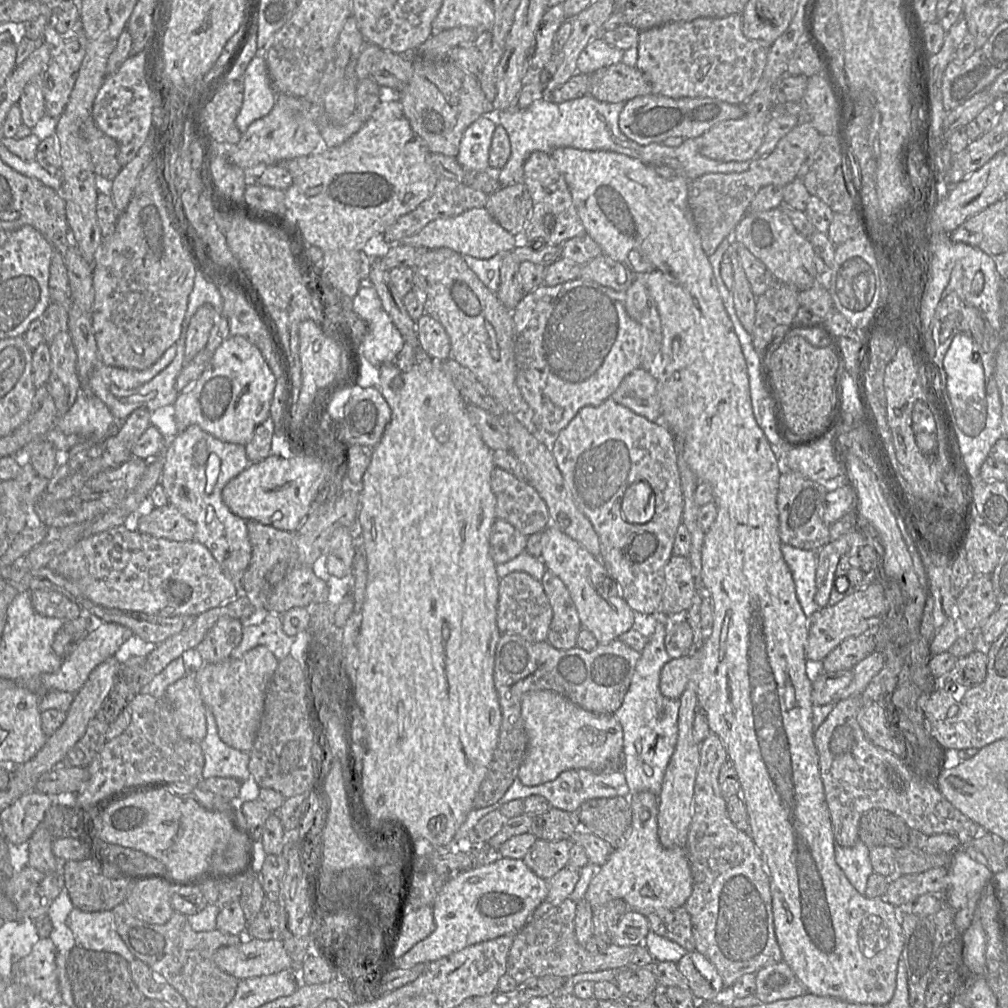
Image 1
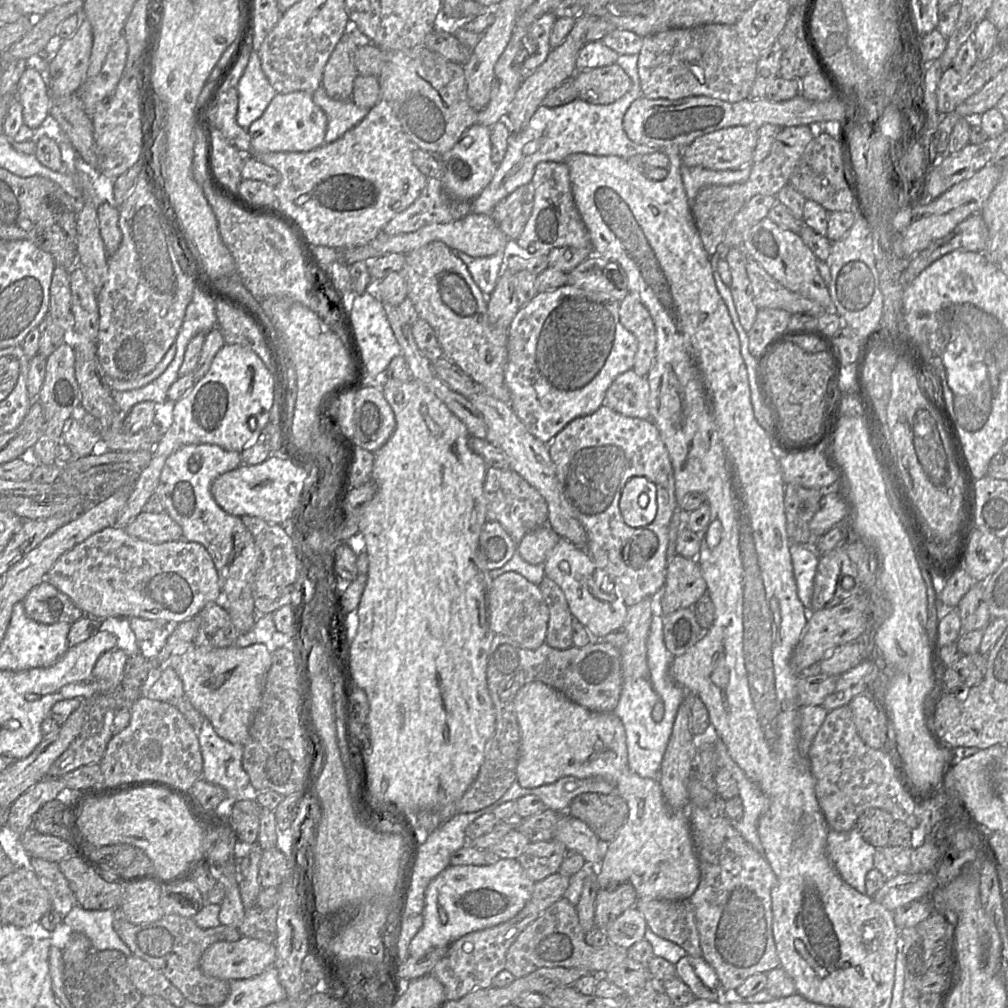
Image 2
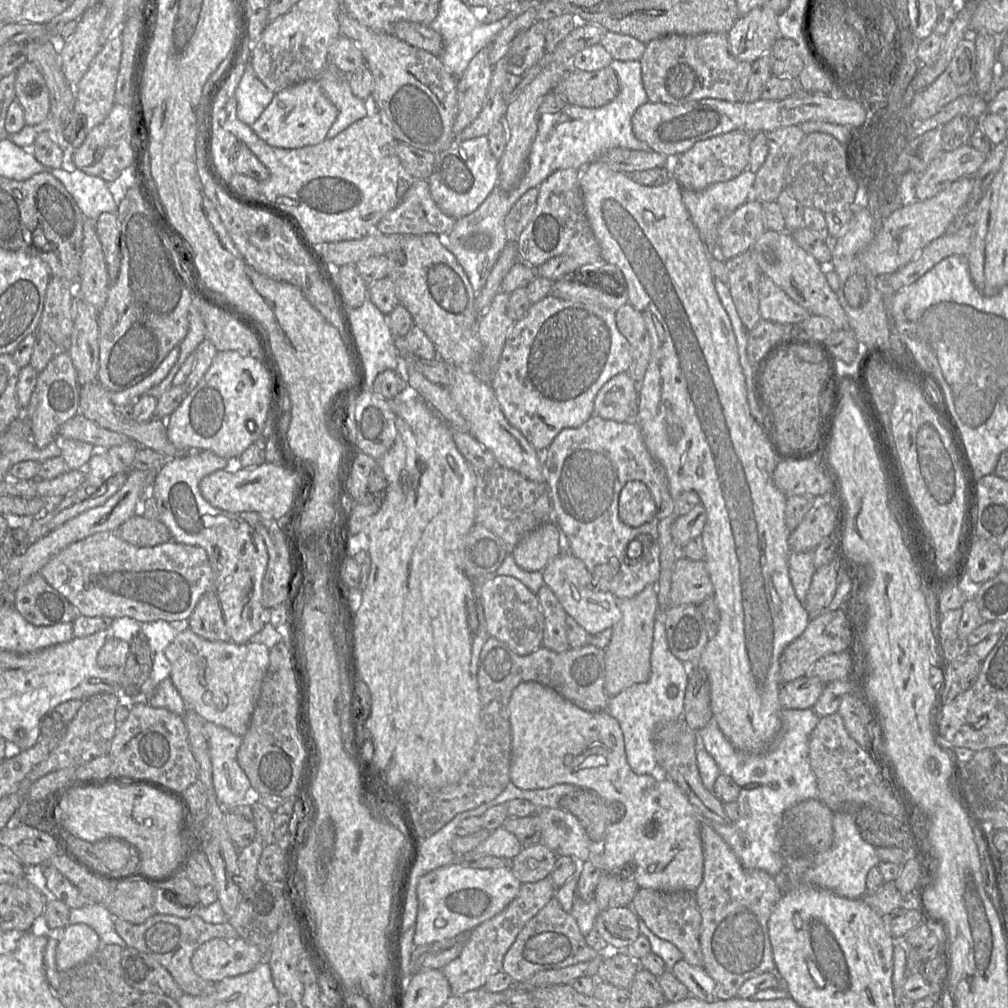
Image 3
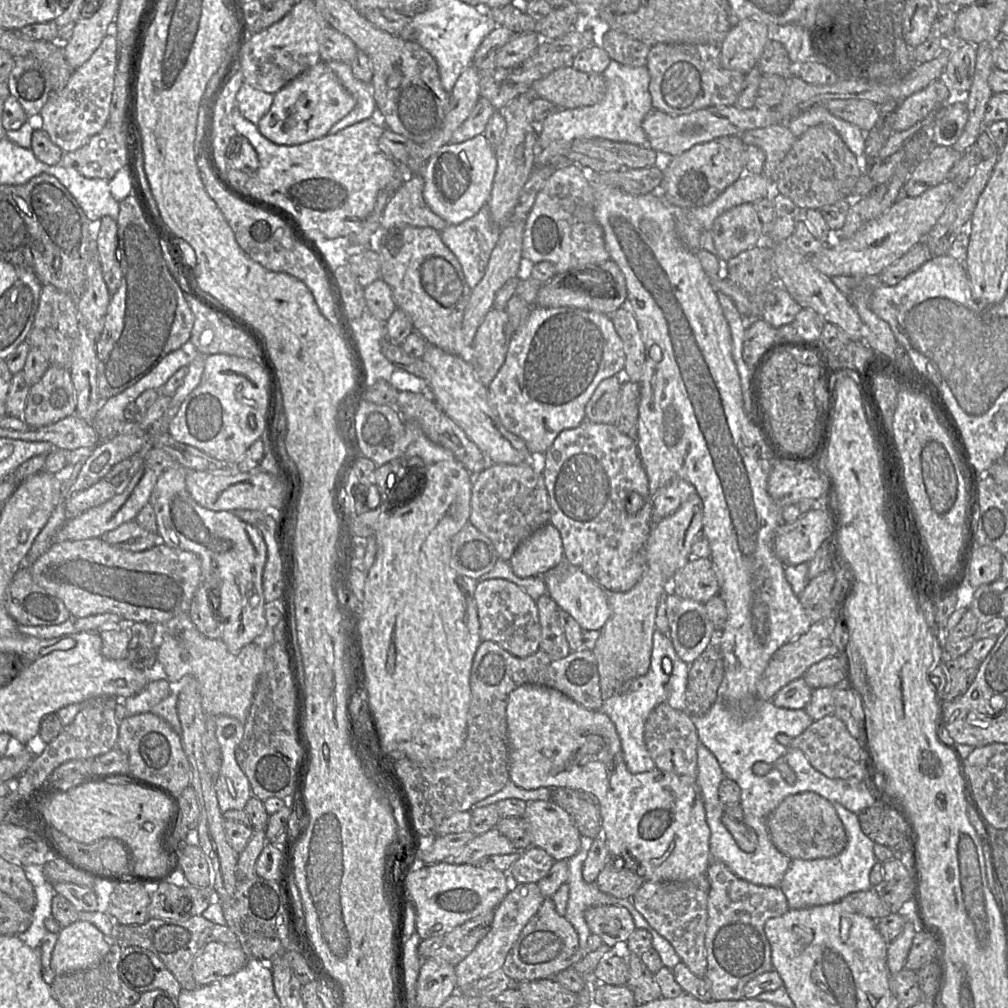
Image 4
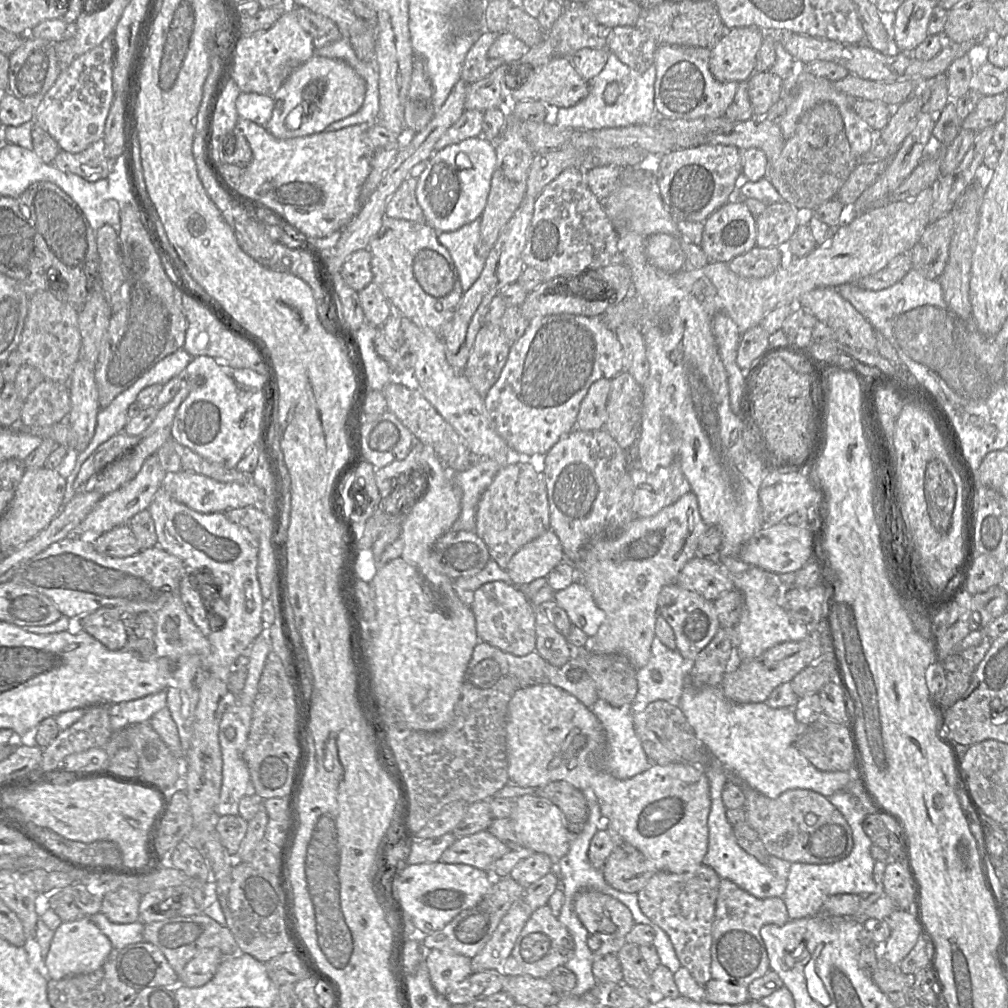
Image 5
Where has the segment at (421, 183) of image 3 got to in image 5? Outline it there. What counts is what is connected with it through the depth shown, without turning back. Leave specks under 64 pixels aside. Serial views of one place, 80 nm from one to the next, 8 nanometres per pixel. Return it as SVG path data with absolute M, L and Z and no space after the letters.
M407 177L389 198L385 215L390 218L413 222L425 222L425 217L416 199L417 178Z

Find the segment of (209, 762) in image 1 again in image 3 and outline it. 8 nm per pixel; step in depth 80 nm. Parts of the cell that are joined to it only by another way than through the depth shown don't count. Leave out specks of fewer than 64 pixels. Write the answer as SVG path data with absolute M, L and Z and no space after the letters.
M203 721L212 764L212 782L219 804L236 807L242 804L250 782L237 762L242 738L230 730Z

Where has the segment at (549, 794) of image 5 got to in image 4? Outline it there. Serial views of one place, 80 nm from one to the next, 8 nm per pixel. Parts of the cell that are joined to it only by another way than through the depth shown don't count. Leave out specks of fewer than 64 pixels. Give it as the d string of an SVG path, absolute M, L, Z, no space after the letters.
M554 787L551 788L550 800L569 814L582 836L595 839L601 836L602 818L599 806L592 796L594 795L583 790Z

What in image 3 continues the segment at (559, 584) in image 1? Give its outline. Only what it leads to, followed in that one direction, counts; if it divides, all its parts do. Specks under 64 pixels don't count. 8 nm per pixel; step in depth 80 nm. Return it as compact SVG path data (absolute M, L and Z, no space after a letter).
M544 584L537 593L544 615L542 646L557 653L570 649L566 631L567 613L553 591Z

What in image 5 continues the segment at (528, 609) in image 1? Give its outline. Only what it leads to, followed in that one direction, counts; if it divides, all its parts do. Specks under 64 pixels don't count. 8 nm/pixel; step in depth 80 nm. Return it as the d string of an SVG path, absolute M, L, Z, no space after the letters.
M501 580L485 583L475 590L471 609L479 641L515 656L525 656L536 649L535 607L516 587Z

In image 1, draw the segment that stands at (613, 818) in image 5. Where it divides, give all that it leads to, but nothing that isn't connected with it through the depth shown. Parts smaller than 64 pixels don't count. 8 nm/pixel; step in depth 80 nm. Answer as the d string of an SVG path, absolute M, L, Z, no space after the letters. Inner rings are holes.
M536 690L523 696L521 715L527 749L517 777L524 785L535 786L552 781L561 772L574 768L623 772L623 730L613 714L596 714L555 691ZM649 791L631 793L631 827L625 840L601 865L600 872L590 881L585 899L593 912L595 907L616 898L623 899L628 909L644 915L658 910L682 907L692 894L693 877L686 848L664 848L658 838L659 797Z

